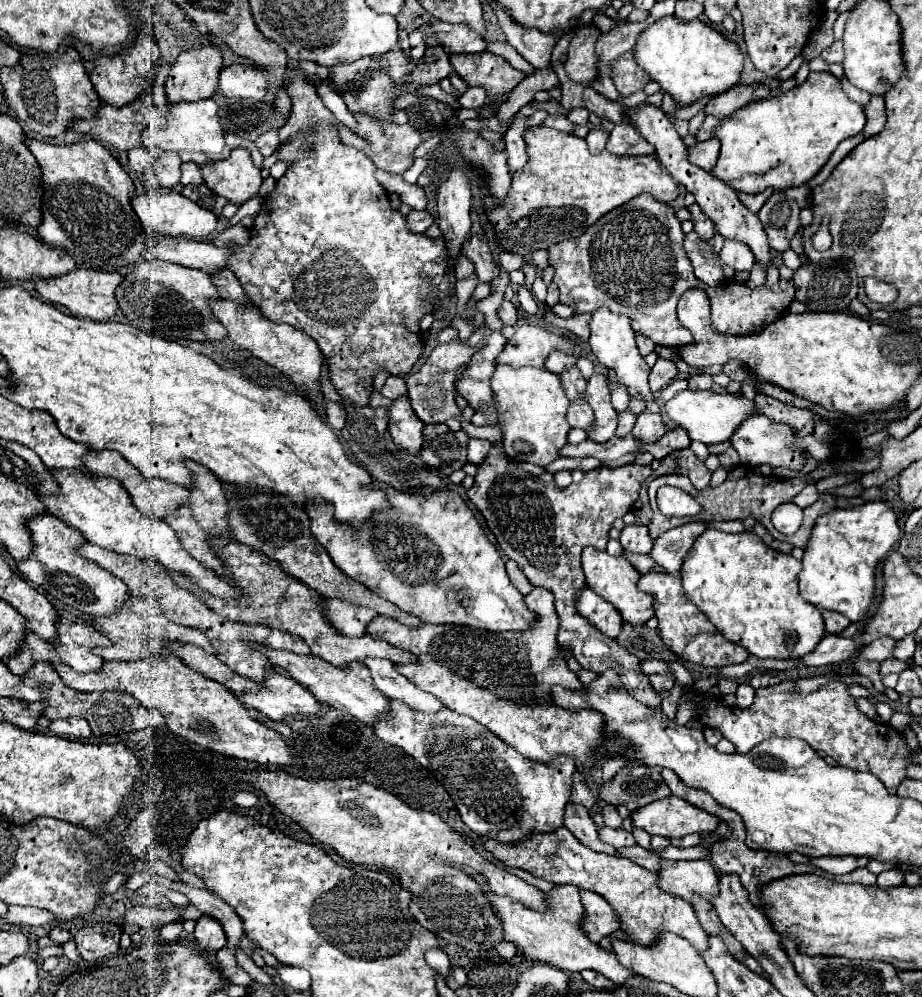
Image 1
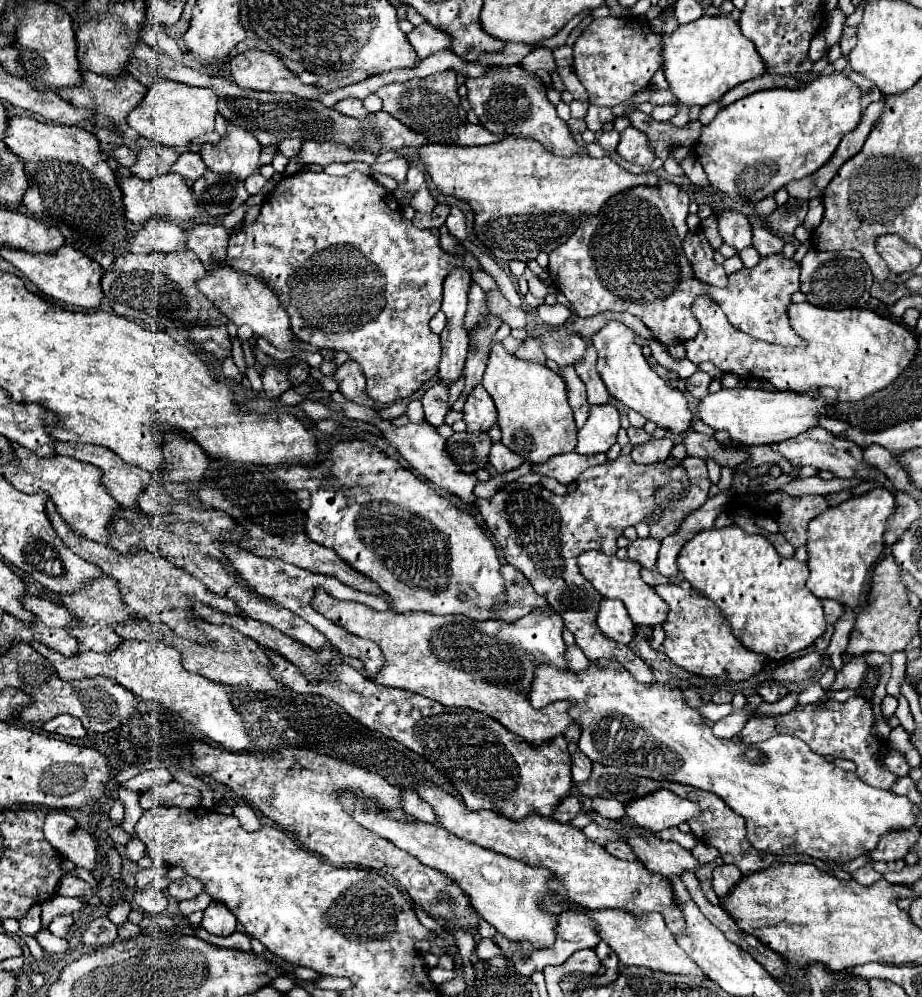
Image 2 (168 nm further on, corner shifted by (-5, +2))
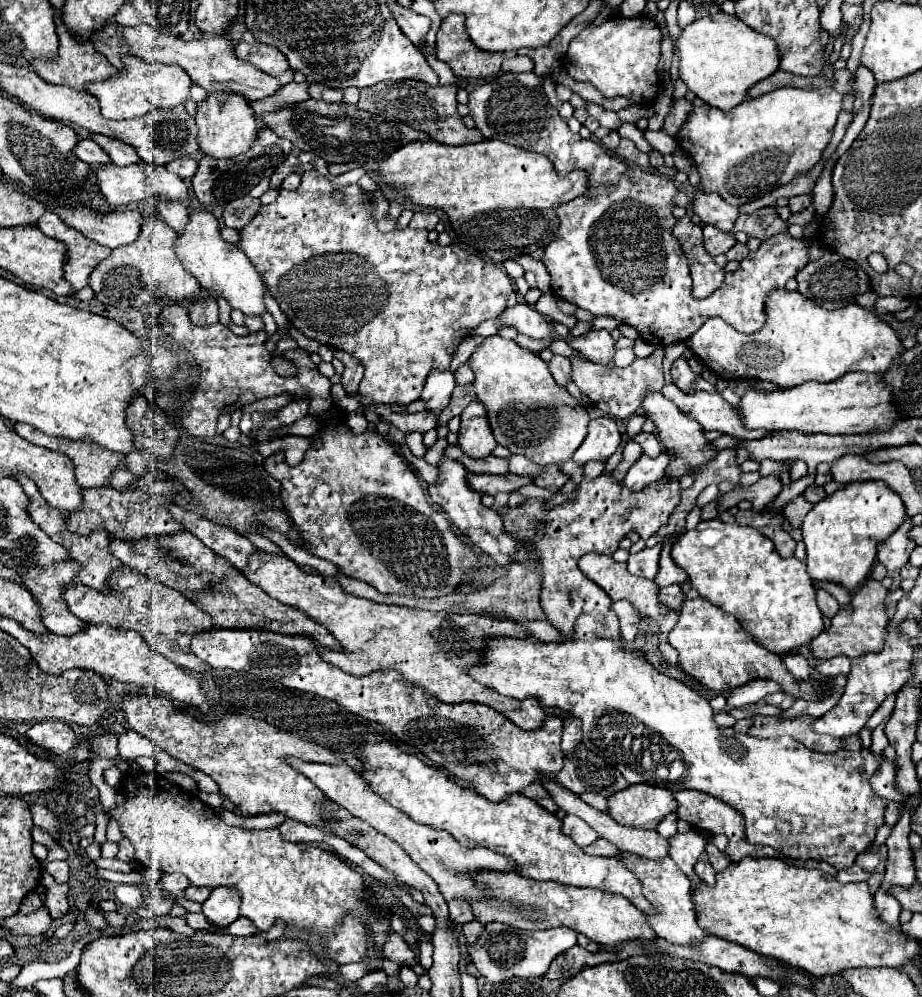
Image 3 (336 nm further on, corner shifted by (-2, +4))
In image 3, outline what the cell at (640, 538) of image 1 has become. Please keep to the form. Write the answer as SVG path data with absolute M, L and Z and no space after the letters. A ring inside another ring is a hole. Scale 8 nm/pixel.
M662 543L654 545L654 547L644 547L638 553L630 553L628 557L628 571L632 575L640 575L646 579L654 579L656 571L658 571L658 557L660 557L660 549Z

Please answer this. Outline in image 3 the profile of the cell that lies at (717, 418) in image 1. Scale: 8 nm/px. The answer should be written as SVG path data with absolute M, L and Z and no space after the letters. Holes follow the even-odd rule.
M846 373L836 381L808 381L776 391L746 391L736 405L736 411L748 429L766 431L798 431L802 435L856 435L866 431L888 429L900 419L890 403L890 387L882 385L882 375Z

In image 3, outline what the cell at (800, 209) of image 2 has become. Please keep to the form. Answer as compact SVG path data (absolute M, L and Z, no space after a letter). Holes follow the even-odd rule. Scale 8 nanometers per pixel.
M798 195L798 197L792 197L790 199L790 211L792 213L800 213L800 211L804 211L808 205L810 205L810 201L812 201L812 197L810 195Z

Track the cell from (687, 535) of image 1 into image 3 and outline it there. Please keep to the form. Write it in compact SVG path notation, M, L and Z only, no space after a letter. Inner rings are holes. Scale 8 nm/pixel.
M680 533L678 535L674 535L672 539L668 539L668 541L664 541L664 547L662 547L662 553L660 553L660 569L658 569L658 575L656 575L656 585L672 585L672 583L684 583L686 579L688 579L688 575L672 561L672 557L670 557L670 547L672 547L672 543L676 541L680 537Z

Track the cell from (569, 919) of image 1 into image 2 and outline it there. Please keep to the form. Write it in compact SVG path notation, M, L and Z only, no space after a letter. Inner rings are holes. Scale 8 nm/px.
M345 791L337 799L359 825L395 843L399 849L407 851L423 865L443 873L451 883L455 883L469 897L471 909L487 923L491 923L499 933L503 933L513 941L527 939L533 947L553 945L557 917L547 915L539 909L539 903L545 899L549 891L547 881L553 877L549 869L545 867L537 869L519 859L511 859L507 855L499 855L495 851L479 847L475 843L461 841L459 837L453 837L449 831L437 825L429 825L423 821L407 823L403 819L393 819L389 813L381 809L381 805L375 799L367 799L361 793Z

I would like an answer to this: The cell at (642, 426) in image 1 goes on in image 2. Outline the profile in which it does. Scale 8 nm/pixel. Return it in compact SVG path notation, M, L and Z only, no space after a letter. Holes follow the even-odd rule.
M663 437L663 439L653 439L651 443L645 443L641 447L633 447L631 457L635 463L641 463L641 465L657 465L669 459L671 449L673 449L671 439Z

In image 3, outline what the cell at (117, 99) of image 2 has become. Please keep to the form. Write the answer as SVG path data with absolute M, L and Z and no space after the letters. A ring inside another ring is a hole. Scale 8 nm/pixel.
M60 13L56 15L56 31L58 31L58 39L60 39L60 47L58 47L58 57L52 61L34 61L32 67L36 69L36 73L46 79L46 83L54 83L54 85L66 85L70 89L76 91L84 91L86 93L86 85L88 83L96 83L96 81L104 81L108 77L114 77L118 73L118 69L102 55L94 49L92 43L82 43L78 41L68 29L66 25L60 21Z

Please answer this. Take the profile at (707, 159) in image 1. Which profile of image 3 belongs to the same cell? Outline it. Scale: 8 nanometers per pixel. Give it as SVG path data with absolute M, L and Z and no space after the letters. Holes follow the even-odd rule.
M646 129L644 131L644 137L646 137L646 141L654 147L654 149L658 149L660 153L674 153L676 151L676 147L678 147L678 143L676 143L676 139L674 137L670 137L670 135L666 135L664 131L650 131L650 129Z

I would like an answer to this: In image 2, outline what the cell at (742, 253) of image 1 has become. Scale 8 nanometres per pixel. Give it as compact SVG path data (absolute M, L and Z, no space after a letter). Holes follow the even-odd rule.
M725 209L717 215L717 221L719 221L719 233L727 245L735 247L737 251L743 251L745 247L751 245L751 225L741 211Z

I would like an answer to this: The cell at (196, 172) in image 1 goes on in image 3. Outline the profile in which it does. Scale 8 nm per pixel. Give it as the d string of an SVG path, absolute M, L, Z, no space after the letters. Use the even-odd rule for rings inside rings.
M180 157L180 159L170 161L166 165L166 169L172 173L178 173L182 179L190 179L198 169L198 161L194 161L192 157Z

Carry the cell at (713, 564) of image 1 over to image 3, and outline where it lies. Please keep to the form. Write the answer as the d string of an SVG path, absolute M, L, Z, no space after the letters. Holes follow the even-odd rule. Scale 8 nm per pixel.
M718 519L700 521L696 529L686 531L674 545L672 545L672 559L678 567L688 573L692 587L706 597L716 607L724 609L726 613L734 615L742 629L748 631L758 645L768 649L776 655L794 653L804 643L812 641L824 631L822 613L816 605L816 589L812 579L806 575L806 565L796 557L784 559L776 553L774 543L764 537L754 527L744 527L738 523L722 523Z

